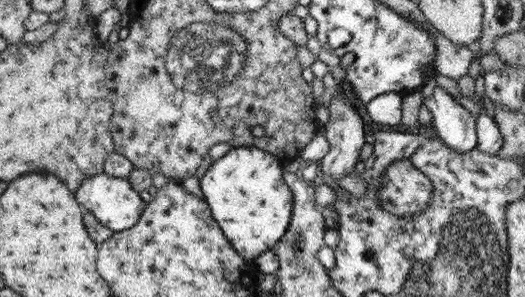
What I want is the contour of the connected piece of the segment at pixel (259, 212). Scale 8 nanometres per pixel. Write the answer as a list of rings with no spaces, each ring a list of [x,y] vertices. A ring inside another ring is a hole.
[[[254,146],[231,147],[211,163],[201,180],[201,194],[210,216],[229,245],[246,262],[273,250],[290,220],[292,195],[283,184],[283,162]]]

